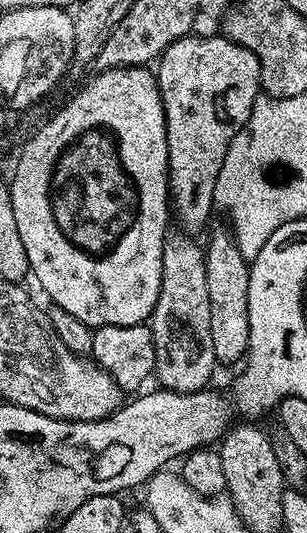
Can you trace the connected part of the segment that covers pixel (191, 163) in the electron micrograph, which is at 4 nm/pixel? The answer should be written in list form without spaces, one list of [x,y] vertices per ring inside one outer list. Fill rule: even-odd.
[[[188,34],[172,42],[157,60],[159,93],[167,119],[169,200],[173,205],[174,219],[175,216],[179,219],[178,227],[187,234],[199,234],[199,231],[202,233],[208,227],[212,219],[210,218],[211,208],[216,207],[217,174],[221,174],[225,154],[229,154],[229,146],[233,138],[249,122],[249,114],[256,100],[261,96],[259,63],[252,52],[245,50],[245,46],[235,44],[222,34],[195,35]]]

